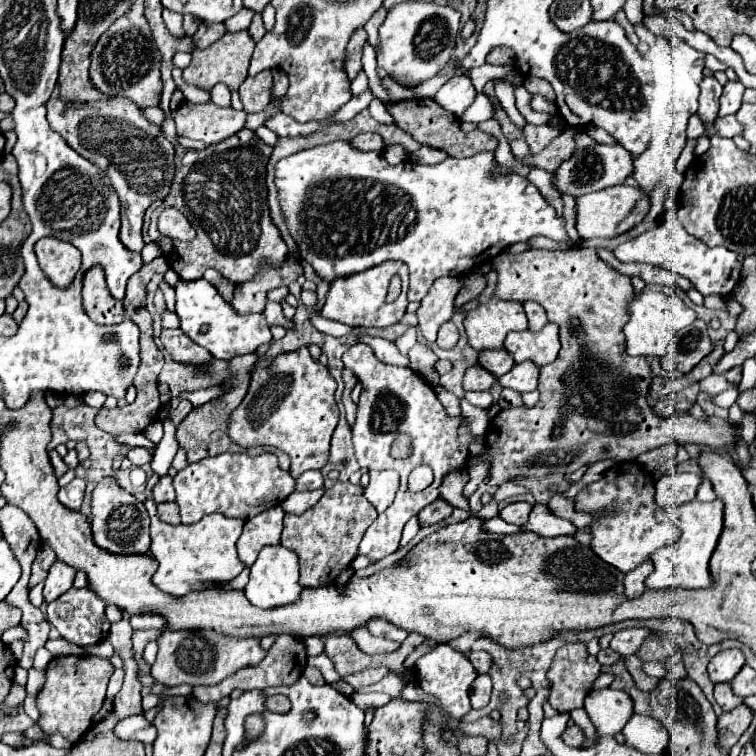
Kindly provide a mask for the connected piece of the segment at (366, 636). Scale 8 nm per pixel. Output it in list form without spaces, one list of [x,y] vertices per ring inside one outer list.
[[[360,627],[358,631],[352,631],[350,635],[356,639],[358,647],[364,653],[370,653],[370,655],[374,655],[374,653],[390,653],[390,651],[396,651],[400,647],[400,643],[394,643],[394,641],[388,641],[388,639],[382,639],[382,637],[372,637],[366,627]]]

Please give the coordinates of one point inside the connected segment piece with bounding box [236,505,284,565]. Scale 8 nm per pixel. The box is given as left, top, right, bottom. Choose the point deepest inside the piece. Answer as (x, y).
(264, 529)

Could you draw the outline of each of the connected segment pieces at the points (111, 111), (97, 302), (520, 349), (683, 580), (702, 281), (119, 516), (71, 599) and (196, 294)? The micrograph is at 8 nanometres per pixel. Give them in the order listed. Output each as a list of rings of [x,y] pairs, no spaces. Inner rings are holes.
[[[116,97],[110,103],[86,103],[82,107],[50,99],[46,107],[50,127],[60,133],[78,155],[94,163],[98,169],[104,169],[110,177],[122,205],[120,239],[132,251],[142,251],[142,217],[150,203],[164,199],[170,191],[174,175],[174,145],[164,137],[162,129],[146,121],[140,109],[128,99]]]
[[[92,267],[84,274],[82,299],[83,307],[94,323],[112,325],[124,321],[124,305],[108,293],[100,267]]]
[[[548,323],[540,331],[530,331],[530,329],[512,331],[506,335],[504,349],[510,351],[516,363],[532,361],[534,365],[544,367],[558,357],[558,351],[560,351],[558,327],[554,323]]]
[[[720,499],[702,503],[690,501],[680,507],[664,507],[666,517],[682,531],[682,537],[650,555],[654,563],[654,573],[646,579],[648,589],[668,589],[668,587],[682,587],[682,589],[708,589],[712,587],[710,575],[710,557],[718,545],[720,533],[724,529],[724,503]]]
[[[666,211],[662,223],[656,225],[654,229],[618,245],[614,249],[614,255],[622,263],[650,263],[650,265],[670,269],[682,277],[688,277],[702,295],[716,293],[726,297],[732,293],[732,289],[740,281],[742,257],[726,247],[708,247],[700,239],[692,237],[688,231],[684,231],[682,223],[672,211]]]
[[[104,477],[92,491],[92,535],[94,543],[110,553],[148,553],[150,549],[150,519],[144,503],[122,489],[114,477]]]
[[[72,587],[62,597],[48,603],[48,621],[58,629],[58,633],[66,641],[86,647],[86,645],[94,645],[94,643],[102,641],[110,631],[110,623],[106,619],[104,607],[106,605],[102,603],[102,599],[98,599],[98,595],[94,595],[94,591],[90,591],[88,587],[84,587],[84,589]]]
[[[178,279],[176,283],[176,315],[180,317],[180,329],[198,345],[208,349],[214,357],[230,361],[234,355],[242,353],[254,353],[260,345],[272,341],[270,327],[264,319],[264,313],[250,313],[250,315],[236,315],[230,303],[226,303],[214,285],[210,285],[206,279],[196,281],[184,281]],[[208,325],[208,331],[202,335],[200,327]]]

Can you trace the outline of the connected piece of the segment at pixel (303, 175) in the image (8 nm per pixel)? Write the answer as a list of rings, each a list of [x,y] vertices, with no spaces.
[[[332,141],[328,145],[318,145],[318,147],[312,147],[312,149],[304,149],[304,151],[298,151],[294,155],[286,157],[286,159],[280,159],[276,163],[276,187],[280,191],[280,205],[282,205],[288,229],[290,229],[296,245],[300,247],[300,257],[306,259],[322,279],[330,281],[330,279],[336,279],[338,275],[352,275],[352,273],[370,269],[376,263],[382,263],[382,261],[388,261],[388,259],[402,259],[410,269],[408,301],[420,301],[438,277],[454,275],[454,273],[464,275],[466,271],[470,273],[470,271],[474,271],[478,259],[484,257],[484,261],[492,261],[498,253],[502,253],[506,247],[510,247],[518,241],[526,241],[534,235],[544,235],[544,237],[550,237],[550,239],[560,241],[560,243],[568,243],[568,245],[574,243],[568,237],[564,217],[556,215],[556,209],[542,197],[538,187],[534,187],[526,177],[520,177],[516,173],[498,175],[498,173],[494,173],[496,167],[498,167],[498,161],[494,159],[494,151],[484,151],[484,153],[478,153],[474,157],[468,157],[468,159],[448,157],[446,161],[436,163],[436,165],[422,165],[422,163],[416,163],[416,161],[402,161],[398,165],[390,165],[380,151],[360,151],[360,149],[352,147],[350,141]]]

